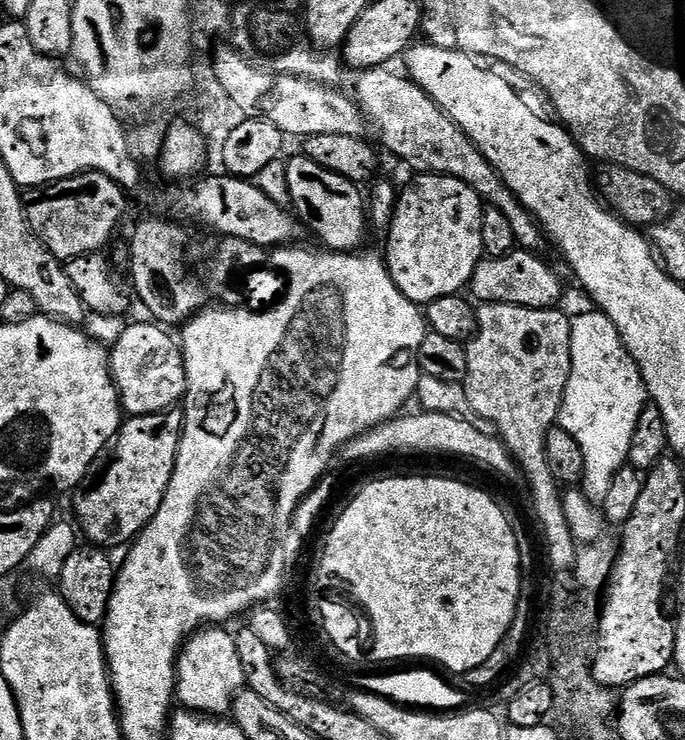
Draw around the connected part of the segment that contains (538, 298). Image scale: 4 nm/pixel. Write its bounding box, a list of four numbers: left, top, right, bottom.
[470,250,564,308]

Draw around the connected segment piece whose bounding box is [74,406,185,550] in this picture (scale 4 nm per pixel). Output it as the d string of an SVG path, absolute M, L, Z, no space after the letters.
M173 406L167 412L128 416L121 423L116 453L108 464L100 484L84 492L76 500L75 523L89 536L91 543L113 550L136 539L158 514L172 482L180 443L184 434L185 413Z

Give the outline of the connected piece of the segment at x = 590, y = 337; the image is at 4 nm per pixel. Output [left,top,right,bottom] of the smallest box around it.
[558,310,650,502]

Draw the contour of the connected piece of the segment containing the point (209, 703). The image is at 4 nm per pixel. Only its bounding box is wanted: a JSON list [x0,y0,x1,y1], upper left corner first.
[176,626,247,718]

